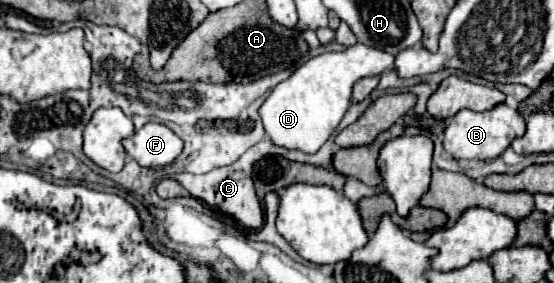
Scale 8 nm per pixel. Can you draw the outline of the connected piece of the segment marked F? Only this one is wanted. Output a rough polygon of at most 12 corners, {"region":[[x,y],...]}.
{"region":[[148,122],[126,142],[144,168],[168,166],[184,142],[160,122]]}

